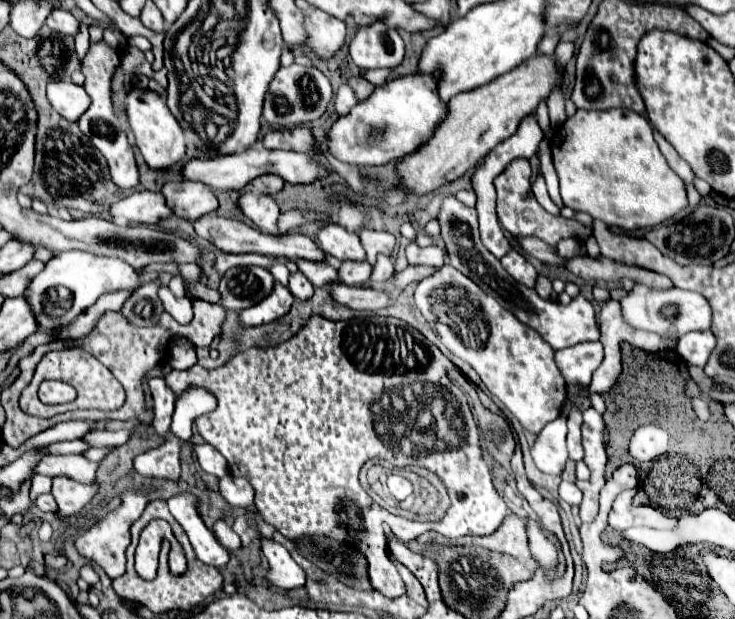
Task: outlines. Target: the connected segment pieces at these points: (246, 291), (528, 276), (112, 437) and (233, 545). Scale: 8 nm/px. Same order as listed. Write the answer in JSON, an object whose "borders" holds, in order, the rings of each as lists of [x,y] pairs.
{"borders":[[[[233,267],[221,277],[219,303],[233,311],[247,309],[249,305],[255,305],[267,297],[273,289],[273,283],[273,275],[263,267]]],[[[511,249],[505,257],[501,257],[501,265],[505,267],[505,271],[515,281],[519,281],[519,283],[523,283],[527,287],[533,287],[535,285],[535,277],[537,277],[535,267],[521,253],[517,253],[515,249]]],[[[119,429],[119,431],[91,431],[87,435],[83,435],[81,439],[85,443],[89,443],[91,447],[117,447],[125,443],[125,435],[127,429]]],[[[215,529],[215,535],[217,535],[219,543],[229,551],[235,551],[241,547],[241,539],[233,529]]]]}

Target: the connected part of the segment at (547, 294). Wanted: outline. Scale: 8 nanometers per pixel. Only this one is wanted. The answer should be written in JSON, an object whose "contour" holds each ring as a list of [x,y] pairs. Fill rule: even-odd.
{"contour":[[[538,274],[535,290],[543,299],[552,300],[555,298],[551,281],[542,274]]]}

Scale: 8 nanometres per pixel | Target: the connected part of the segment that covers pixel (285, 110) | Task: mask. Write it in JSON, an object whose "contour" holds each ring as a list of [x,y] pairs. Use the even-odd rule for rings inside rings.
{"contour":[[[297,63],[289,67],[279,67],[279,71],[275,73],[269,85],[269,93],[265,95],[263,117],[273,127],[293,127],[293,125],[309,123],[325,113],[331,97],[333,97],[331,83],[317,67],[305,67]]]}

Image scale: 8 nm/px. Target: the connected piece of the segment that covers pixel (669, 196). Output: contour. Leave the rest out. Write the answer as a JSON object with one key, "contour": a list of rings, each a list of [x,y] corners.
{"contour":[[[579,109],[557,129],[555,141],[551,143],[551,153],[559,175],[563,203],[575,211],[589,213],[593,219],[603,221],[607,227],[617,227],[625,233],[649,229],[677,215],[689,205],[685,183],[677,177],[677,173],[673,173],[673,169],[669,169],[665,157],[661,157],[649,121],[629,109]]]}

